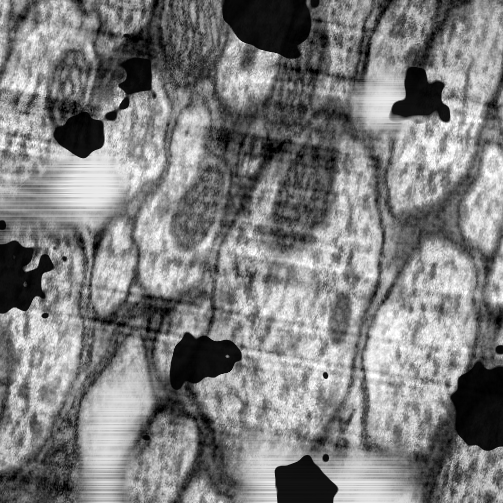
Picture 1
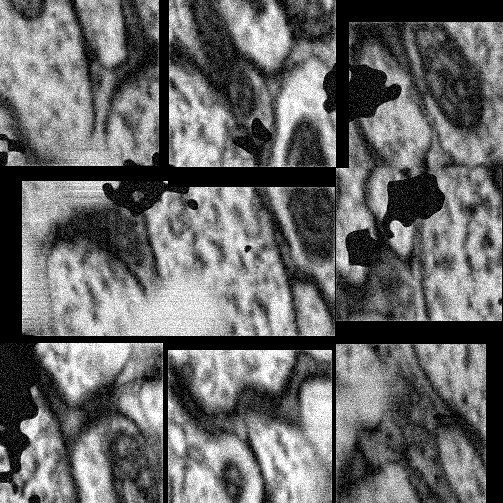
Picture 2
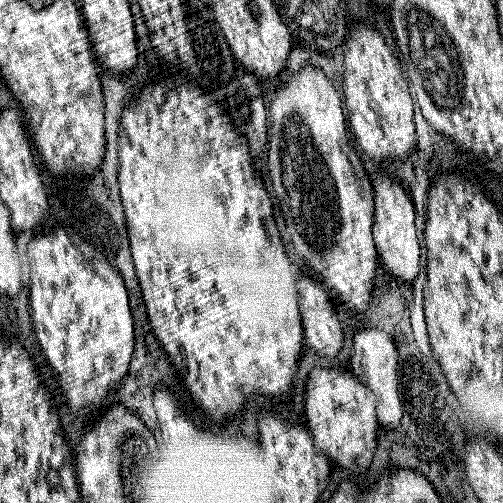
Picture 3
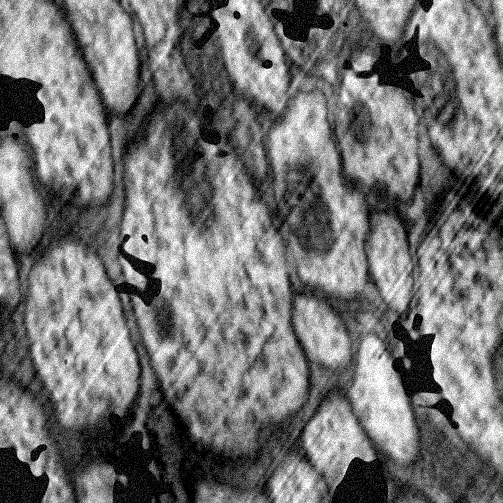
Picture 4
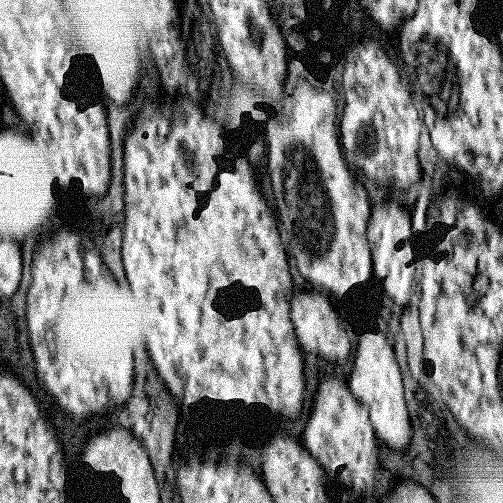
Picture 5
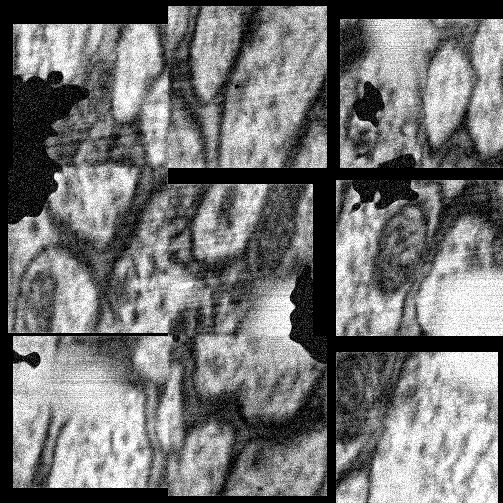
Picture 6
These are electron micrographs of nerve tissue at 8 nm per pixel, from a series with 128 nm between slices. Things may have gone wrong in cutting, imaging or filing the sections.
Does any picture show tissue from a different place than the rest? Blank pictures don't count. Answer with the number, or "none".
none

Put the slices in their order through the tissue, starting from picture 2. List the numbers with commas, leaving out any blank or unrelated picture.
2, 3, 6, 5, 4, 1

